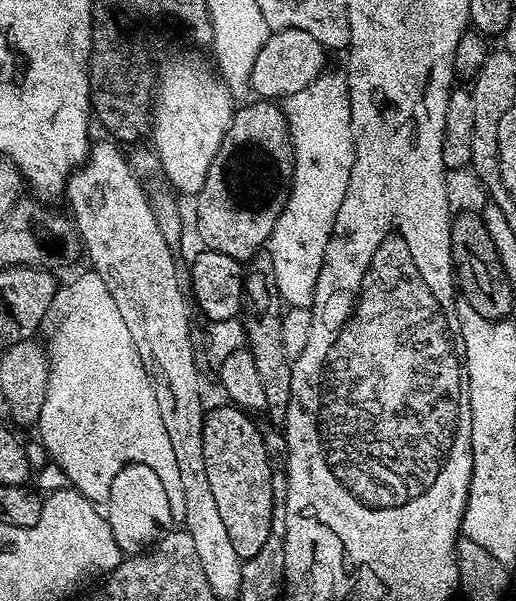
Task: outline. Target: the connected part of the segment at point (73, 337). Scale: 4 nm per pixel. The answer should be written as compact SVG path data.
M86 271L86 273L81 273L74 285L62 284L58 288L57 293L54 295L52 308L55 313L61 316L61 322L58 323L57 330L53 333L53 353L51 349L51 356L49 357L49 382L45 392L45 402L35 426L36 432L41 432L39 440L47 448L51 461L58 464L66 472L72 488L79 490L88 501L94 503L108 502L111 483L115 479L115 475L119 475L119 471L123 466L143 463L147 467L151 467L155 471L155 475L159 475L159 479L163 479L163 491L167 491L167 503L171 503L171 515L174 522L184 522L187 507L183 495L183 479L179 475L179 463L176 462L175 451L171 445L167 427L163 425L163 415L159 411L159 403L153 390L153 382L150 381L149 372L145 369L145 365L139 357L139 351L135 347L135 339L131 339L131 331L127 331L127 323L123 321L123 315L119 315L119 307L115 305L115 299L111 297L111 291L107 289L107 283L103 283L103 279L99 279L99 275L95 272Z

